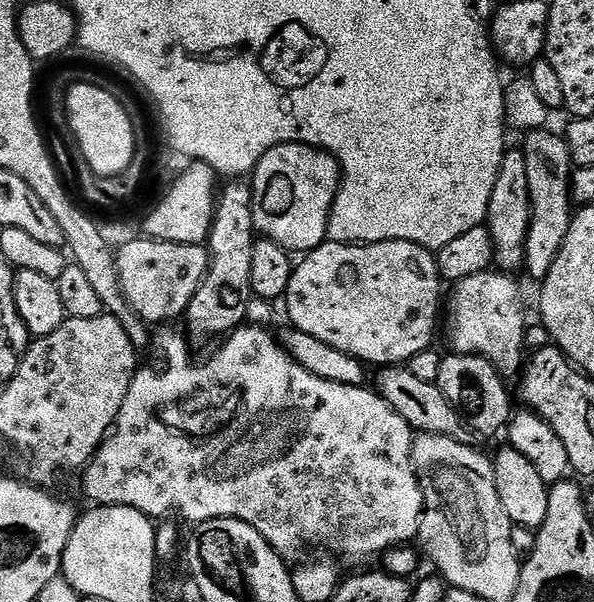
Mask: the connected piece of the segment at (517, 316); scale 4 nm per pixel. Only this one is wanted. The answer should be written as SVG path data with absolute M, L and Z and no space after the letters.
M488 270L467 276L455 282L444 303L444 324L453 352L479 353L487 358L503 377L515 378L524 366L526 346L524 335L528 323L524 321L524 309L520 291L513 276L502 271Z

